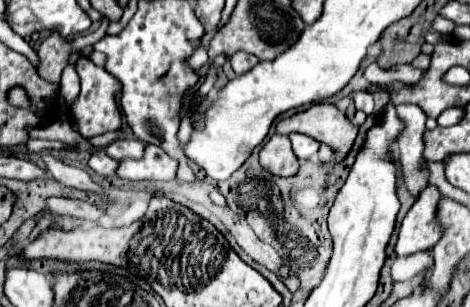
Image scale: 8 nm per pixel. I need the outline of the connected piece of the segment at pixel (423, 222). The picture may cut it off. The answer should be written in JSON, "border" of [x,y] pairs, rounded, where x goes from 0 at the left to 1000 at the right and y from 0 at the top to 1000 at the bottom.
{"border":[[[906,609],[855,713],[847,785],[838,805],[838,824],[847,837],[889,818],[915,818],[940,772],[940,739],[928,726],[932,642],[936,629],[928,609]]]}

